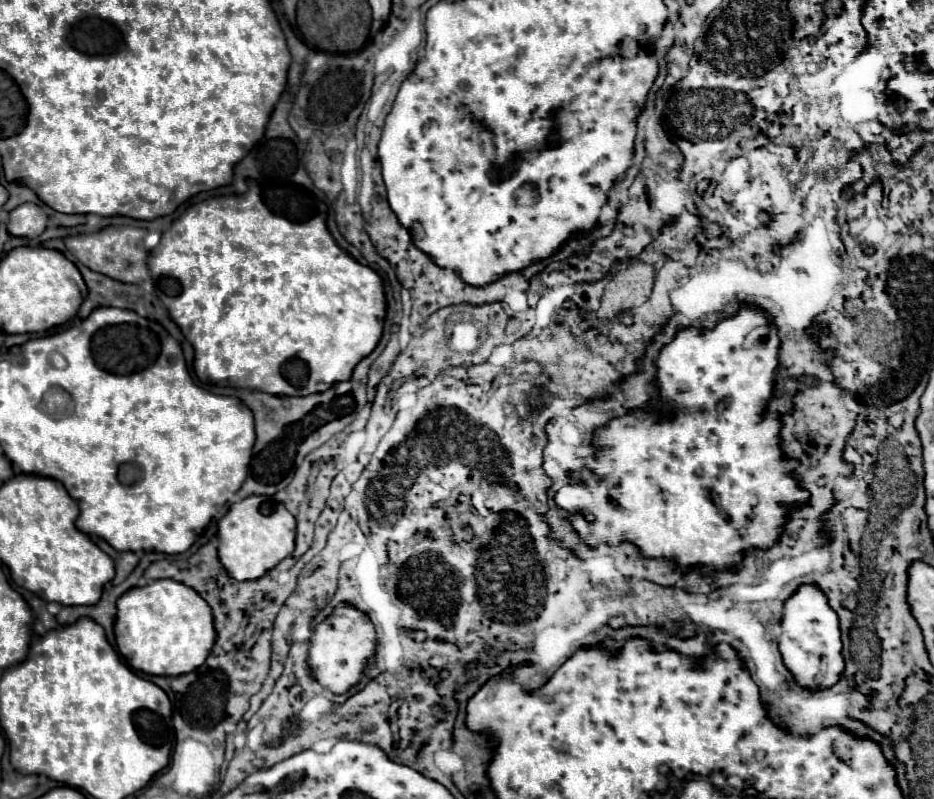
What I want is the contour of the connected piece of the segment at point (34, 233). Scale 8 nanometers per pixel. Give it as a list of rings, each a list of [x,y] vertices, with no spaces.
[[[22,204],[10,212],[8,220],[8,232],[12,236],[24,236],[24,238],[38,238],[48,224],[46,212],[36,204]]]

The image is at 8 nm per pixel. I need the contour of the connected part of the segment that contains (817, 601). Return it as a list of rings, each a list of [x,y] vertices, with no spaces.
[[[800,586],[798,592],[786,600],[782,616],[780,652],[784,666],[792,672],[798,686],[806,690],[826,690],[838,684],[844,674],[842,640],[838,628],[838,616],[828,606],[826,594],[818,586]]]

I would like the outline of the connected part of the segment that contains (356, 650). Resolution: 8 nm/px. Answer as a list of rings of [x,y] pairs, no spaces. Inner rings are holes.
[[[340,604],[338,610],[334,612],[332,620],[322,622],[314,630],[312,642],[310,642],[308,664],[316,672],[318,680],[324,686],[328,686],[332,692],[340,694],[358,682],[364,668],[372,662],[372,656],[374,656],[374,626],[372,626],[372,622],[366,616],[362,616],[362,612],[352,610],[348,604]]]

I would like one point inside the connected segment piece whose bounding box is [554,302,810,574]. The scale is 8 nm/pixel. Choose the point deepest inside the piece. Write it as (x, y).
(657, 484)

